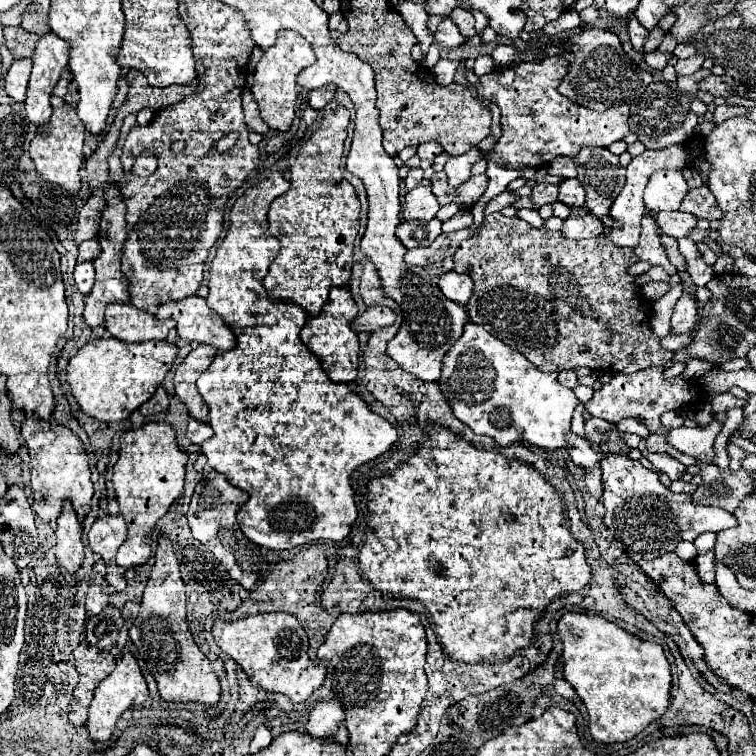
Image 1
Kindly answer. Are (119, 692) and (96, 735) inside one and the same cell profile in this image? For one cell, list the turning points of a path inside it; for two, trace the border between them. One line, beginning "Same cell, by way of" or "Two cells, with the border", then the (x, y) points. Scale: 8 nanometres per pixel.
Same cell, by way of (112, 700), (93, 730)

